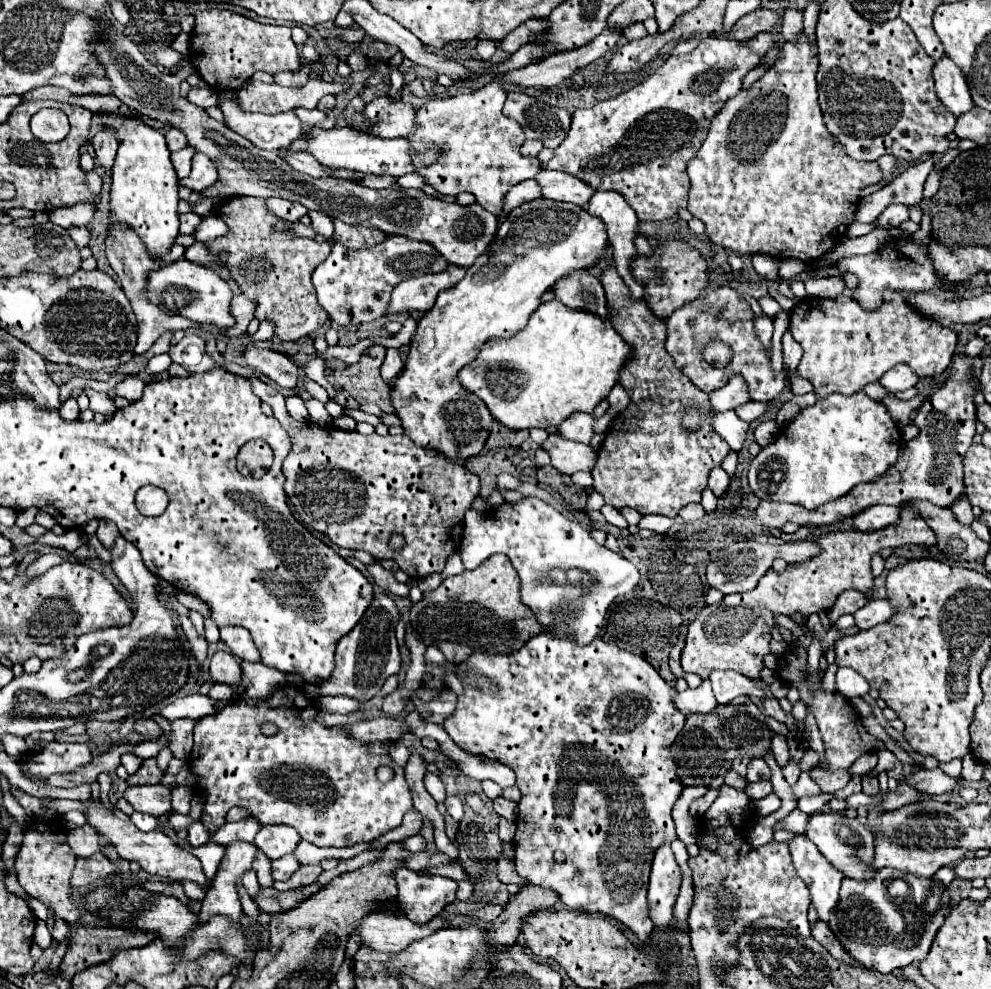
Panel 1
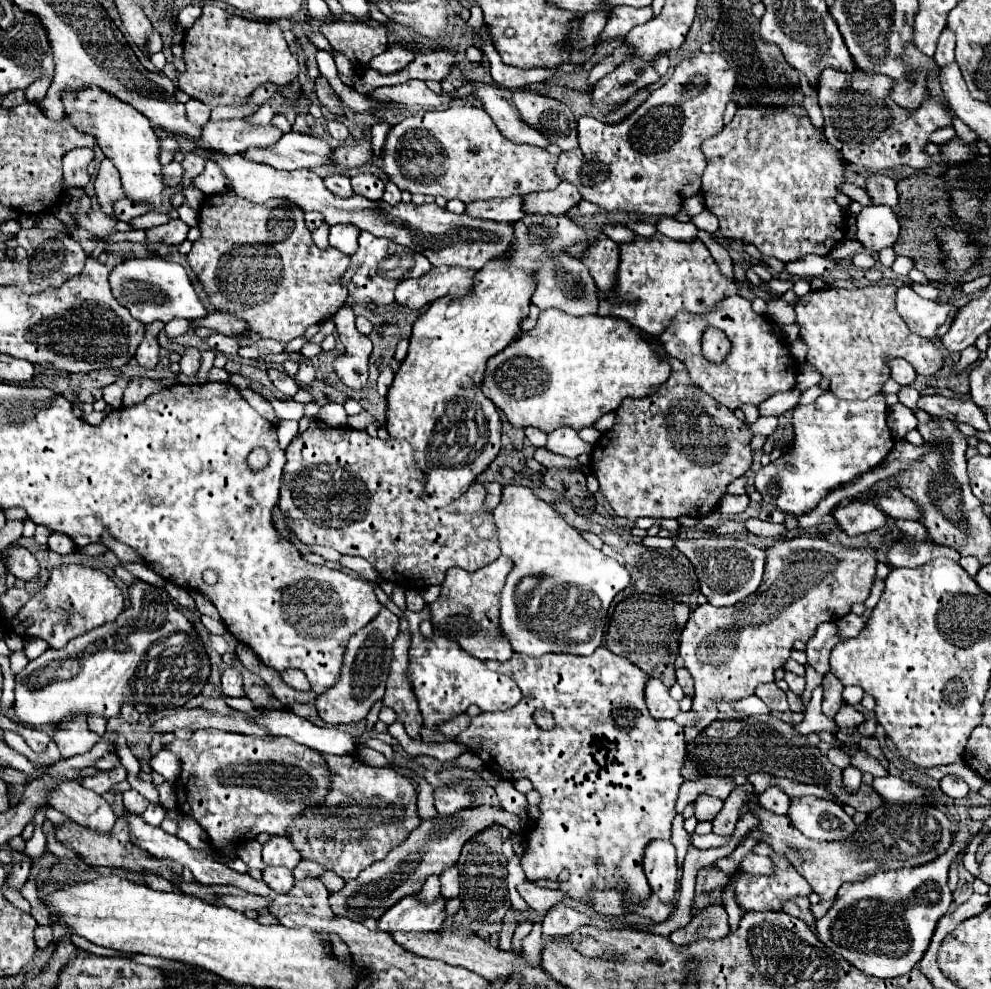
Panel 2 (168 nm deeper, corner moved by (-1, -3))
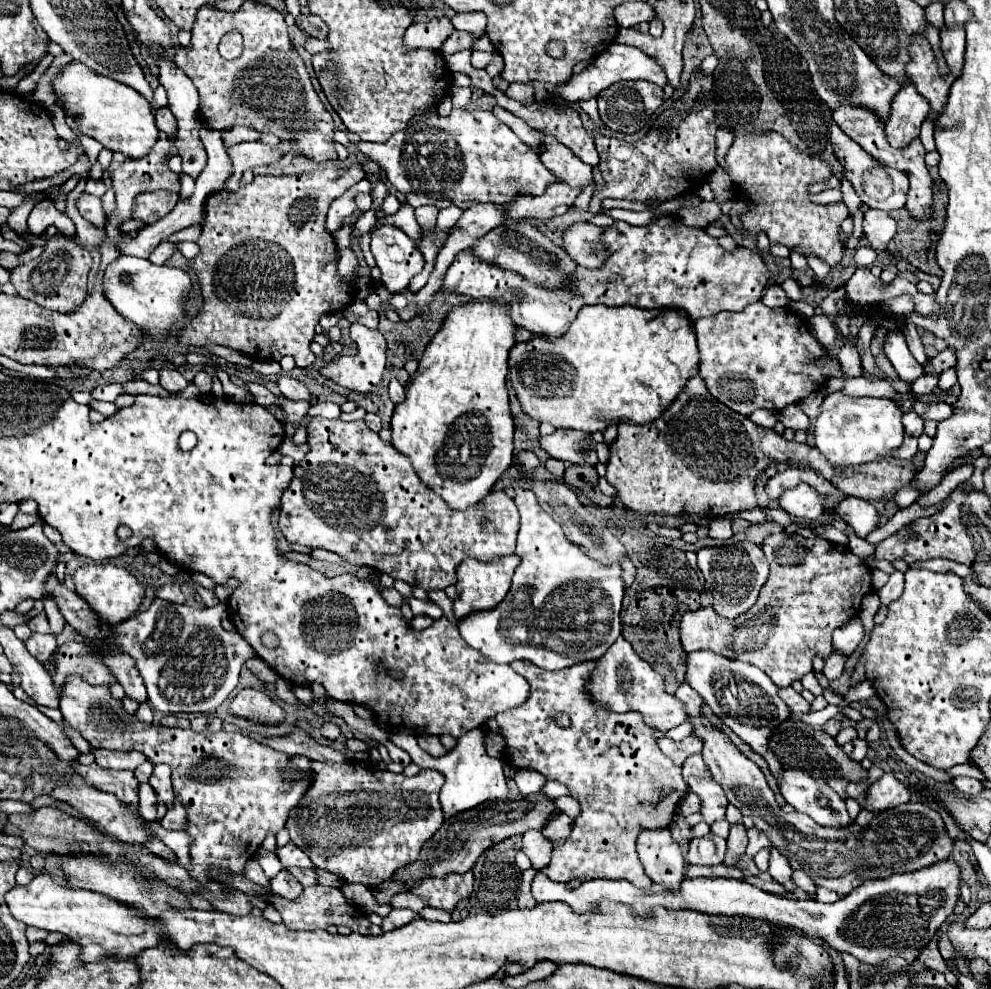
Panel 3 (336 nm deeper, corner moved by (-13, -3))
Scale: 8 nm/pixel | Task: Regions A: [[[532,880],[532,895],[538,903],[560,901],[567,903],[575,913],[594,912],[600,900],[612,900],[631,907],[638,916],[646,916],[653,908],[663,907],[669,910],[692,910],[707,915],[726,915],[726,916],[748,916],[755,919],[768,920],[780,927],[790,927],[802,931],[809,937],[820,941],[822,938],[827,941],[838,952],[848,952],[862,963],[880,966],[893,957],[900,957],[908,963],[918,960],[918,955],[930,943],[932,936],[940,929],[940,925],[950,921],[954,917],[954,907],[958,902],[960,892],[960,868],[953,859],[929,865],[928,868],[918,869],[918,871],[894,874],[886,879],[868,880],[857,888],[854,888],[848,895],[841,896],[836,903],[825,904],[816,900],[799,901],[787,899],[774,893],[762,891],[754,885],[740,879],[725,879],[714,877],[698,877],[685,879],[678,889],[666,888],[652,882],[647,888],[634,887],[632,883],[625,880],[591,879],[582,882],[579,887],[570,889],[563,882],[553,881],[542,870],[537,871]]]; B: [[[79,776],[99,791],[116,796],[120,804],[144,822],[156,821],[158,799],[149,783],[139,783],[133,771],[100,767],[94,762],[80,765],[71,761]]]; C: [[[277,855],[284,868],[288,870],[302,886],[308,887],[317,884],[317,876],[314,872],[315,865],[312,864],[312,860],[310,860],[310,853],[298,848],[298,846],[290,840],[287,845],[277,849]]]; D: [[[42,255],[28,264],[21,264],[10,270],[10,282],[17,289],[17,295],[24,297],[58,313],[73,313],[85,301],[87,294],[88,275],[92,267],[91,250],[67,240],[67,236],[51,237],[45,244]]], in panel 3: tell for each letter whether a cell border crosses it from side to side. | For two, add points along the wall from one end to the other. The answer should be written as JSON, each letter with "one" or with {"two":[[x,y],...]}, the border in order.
{"A":"one","B":{"two":[[139,783],[137,812],[141,817]]},"C":{"two":[[285,868],[292,865],[313,868]]},"D":"one"}

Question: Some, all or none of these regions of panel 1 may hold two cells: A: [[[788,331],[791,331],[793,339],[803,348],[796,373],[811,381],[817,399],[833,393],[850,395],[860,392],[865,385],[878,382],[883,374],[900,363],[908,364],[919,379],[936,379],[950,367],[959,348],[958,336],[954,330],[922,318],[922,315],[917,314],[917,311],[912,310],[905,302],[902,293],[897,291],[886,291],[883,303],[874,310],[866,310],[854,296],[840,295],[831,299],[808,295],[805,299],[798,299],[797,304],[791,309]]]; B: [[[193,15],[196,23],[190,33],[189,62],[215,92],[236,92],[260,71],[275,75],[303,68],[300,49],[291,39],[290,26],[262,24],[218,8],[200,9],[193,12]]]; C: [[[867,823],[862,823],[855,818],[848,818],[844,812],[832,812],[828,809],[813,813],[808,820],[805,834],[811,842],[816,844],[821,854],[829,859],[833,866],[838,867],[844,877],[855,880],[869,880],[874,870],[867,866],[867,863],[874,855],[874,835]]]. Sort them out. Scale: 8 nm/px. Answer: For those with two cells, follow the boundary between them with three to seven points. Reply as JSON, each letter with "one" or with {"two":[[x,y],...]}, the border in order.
{"A":"one","B":"one","C":"one"}

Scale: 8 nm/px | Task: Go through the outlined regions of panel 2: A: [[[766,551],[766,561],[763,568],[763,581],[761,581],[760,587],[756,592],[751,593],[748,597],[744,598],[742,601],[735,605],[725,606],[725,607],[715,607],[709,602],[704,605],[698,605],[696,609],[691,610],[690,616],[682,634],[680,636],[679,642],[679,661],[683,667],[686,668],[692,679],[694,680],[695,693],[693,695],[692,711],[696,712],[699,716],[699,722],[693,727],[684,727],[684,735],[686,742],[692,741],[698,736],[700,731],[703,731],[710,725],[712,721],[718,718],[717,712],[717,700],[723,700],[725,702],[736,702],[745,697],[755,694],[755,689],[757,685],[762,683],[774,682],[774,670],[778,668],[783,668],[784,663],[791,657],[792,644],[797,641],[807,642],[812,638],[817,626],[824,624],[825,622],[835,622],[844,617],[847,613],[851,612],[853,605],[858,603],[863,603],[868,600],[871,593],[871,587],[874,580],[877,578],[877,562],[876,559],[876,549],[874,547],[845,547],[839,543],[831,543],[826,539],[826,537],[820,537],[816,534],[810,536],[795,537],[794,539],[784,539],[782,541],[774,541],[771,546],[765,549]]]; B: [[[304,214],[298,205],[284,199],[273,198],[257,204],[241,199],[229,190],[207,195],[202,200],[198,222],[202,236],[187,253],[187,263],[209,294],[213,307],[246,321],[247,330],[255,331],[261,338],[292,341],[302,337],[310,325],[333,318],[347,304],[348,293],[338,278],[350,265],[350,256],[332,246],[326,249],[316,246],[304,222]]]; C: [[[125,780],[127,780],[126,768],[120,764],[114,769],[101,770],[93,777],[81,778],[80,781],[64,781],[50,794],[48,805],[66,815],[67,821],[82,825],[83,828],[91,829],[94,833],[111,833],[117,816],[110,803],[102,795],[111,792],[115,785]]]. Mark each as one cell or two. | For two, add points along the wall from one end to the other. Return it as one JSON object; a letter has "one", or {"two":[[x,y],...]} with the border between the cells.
{"A":"one","B":"one","C":{"two":[[80,781],[84,786],[101,796]]}}

